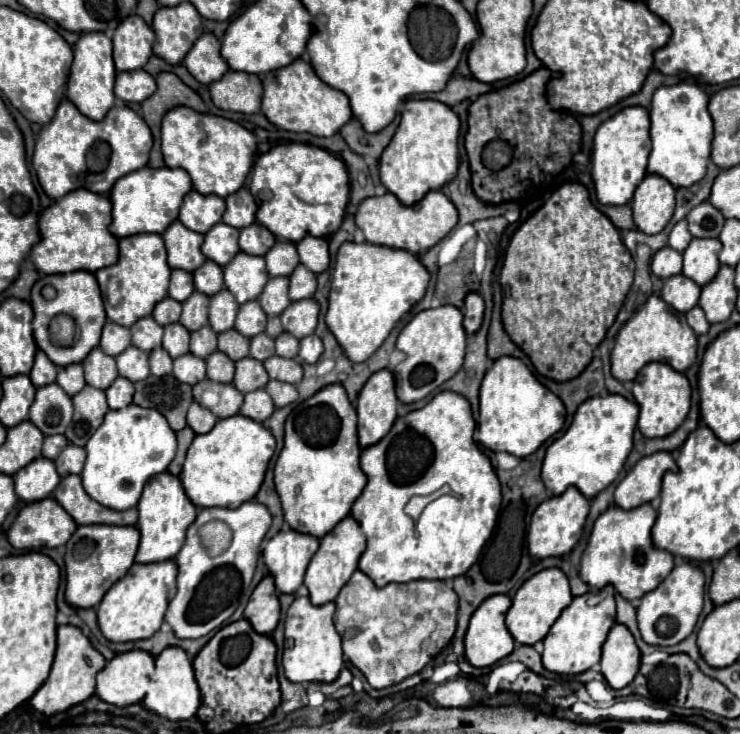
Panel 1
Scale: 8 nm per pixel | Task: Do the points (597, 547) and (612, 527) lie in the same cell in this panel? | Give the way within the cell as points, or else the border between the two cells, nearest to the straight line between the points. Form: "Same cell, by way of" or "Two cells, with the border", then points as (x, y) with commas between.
Same cell, by way of (604, 547)

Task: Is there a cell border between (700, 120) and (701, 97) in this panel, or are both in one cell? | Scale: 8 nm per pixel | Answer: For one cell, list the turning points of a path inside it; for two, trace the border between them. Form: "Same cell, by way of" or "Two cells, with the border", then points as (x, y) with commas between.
Same cell, by way of (692, 119)

